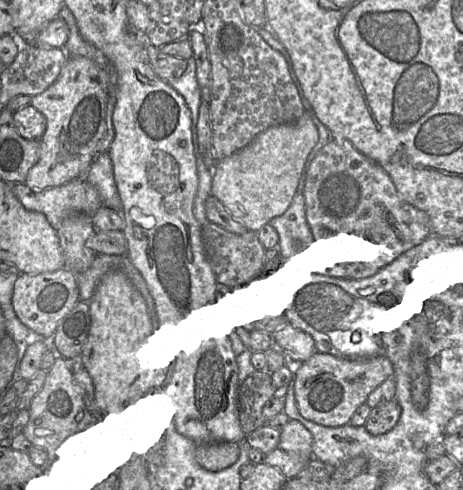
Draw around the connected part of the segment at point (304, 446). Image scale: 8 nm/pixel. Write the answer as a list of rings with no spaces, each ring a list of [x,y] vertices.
[[[290,418],[282,427],[279,448],[292,452],[304,459],[313,457],[313,437],[311,432],[298,420]]]

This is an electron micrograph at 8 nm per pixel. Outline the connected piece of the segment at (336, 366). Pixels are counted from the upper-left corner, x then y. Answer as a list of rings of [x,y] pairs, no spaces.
[[[316,350],[304,362],[288,360],[293,373],[294,394],[299,412],[317,424],[338,427],[348,424],[352,414],[383,381],[393,377],[393,365],[384,355],[340,358]]]

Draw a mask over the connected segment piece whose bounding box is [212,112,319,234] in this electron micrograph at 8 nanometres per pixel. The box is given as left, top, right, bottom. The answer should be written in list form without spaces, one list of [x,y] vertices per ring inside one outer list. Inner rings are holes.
[[[308,112],[292,125],[270,129],[252,145],[229,158],[218,160],[213,170],[212,195],[249,232],[258,234],[286,213],[297,192],[304,194],[306,173],[319,131]]]

